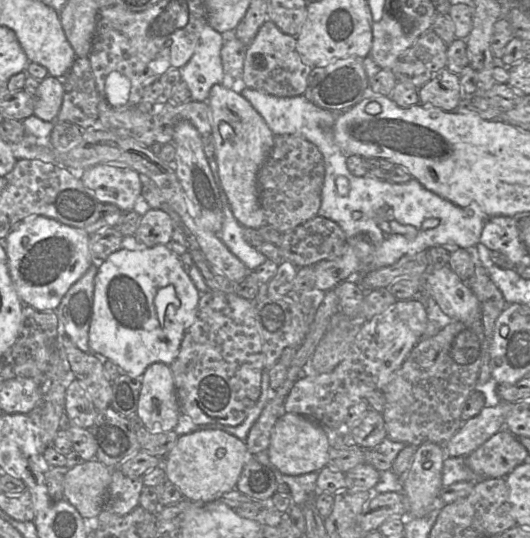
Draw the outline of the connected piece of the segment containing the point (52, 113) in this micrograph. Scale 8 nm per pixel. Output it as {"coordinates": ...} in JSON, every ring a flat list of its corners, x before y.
{"coordinates":[[48,75,39,82,34,98,34,115,42,121,52,121,61,109,63,98,63,79]]}

